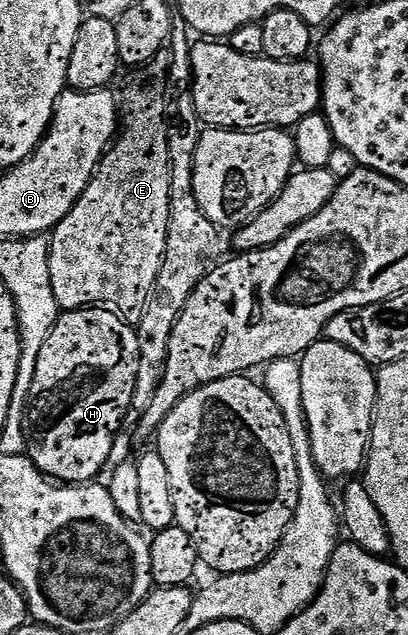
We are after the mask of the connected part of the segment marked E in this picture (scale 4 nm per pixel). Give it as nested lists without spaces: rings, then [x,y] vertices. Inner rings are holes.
[[[153,86],[130,88],[129,95],[123,98],[123,114],[129,117],[129,127],[126,130],[124,127],[120,138],[109,147],[89,187],[69,215],[51,231],[51,288],[55,288],[55,300],[62,311],[112,308],[133,320],[145,313],[153,297],[159,268],[163,268],[163,256],[167,252],[173,179],[169,161],[171,126],[165,123],[166,95],[162,94]]]

